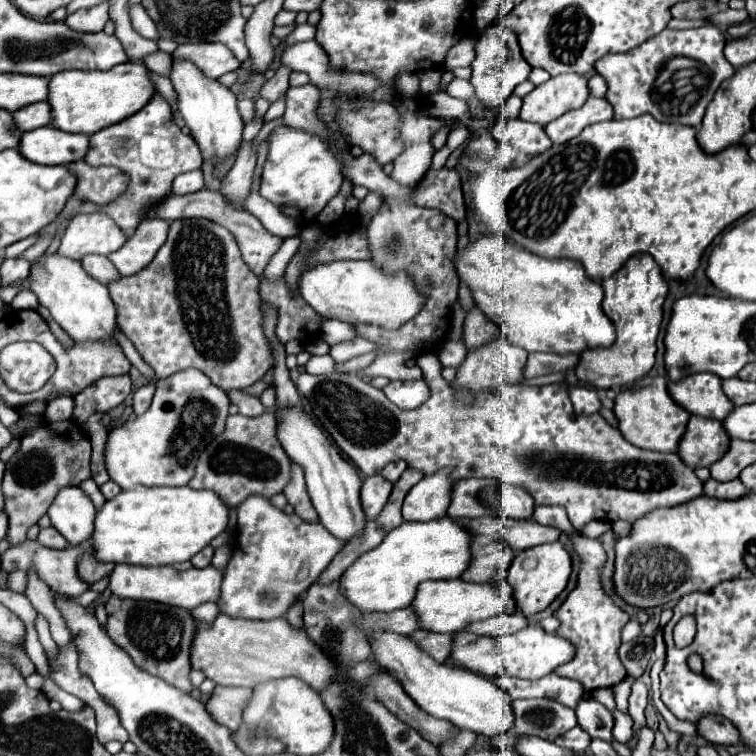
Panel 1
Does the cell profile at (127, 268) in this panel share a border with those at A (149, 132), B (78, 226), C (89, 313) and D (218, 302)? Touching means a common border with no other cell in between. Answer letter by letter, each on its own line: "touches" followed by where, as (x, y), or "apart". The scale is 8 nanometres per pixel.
A: touches (136, 226)
B: touches (118, 248)
C: apart
D: touches (153, 257)

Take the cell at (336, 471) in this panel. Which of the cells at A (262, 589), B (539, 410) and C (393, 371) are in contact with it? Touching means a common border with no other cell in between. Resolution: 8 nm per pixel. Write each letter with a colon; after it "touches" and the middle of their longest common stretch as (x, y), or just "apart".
A: touches (330, 532)
B: touches (354, 465)
C: apart

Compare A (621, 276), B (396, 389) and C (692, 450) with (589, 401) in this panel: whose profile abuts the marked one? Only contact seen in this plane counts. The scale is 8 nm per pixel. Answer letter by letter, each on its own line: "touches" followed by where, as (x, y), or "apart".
A: touches (590, 387)
B: apart
C: apart

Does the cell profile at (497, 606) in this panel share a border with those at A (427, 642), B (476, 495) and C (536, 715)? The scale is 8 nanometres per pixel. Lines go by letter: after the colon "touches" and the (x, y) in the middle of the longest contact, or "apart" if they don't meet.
A: touches (436, 632)
B: apart
C: apart

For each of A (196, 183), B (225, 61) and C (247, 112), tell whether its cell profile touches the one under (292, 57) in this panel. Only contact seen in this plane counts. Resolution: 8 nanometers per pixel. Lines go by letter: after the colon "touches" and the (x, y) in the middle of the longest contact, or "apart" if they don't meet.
A: apart
B: apart
C: apart

